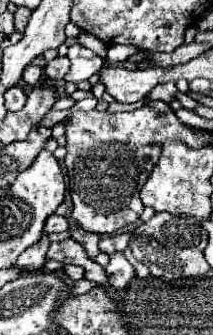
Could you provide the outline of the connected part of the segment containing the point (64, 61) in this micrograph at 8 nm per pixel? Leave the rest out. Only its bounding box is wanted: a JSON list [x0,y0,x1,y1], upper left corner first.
[44,56,70,82]

